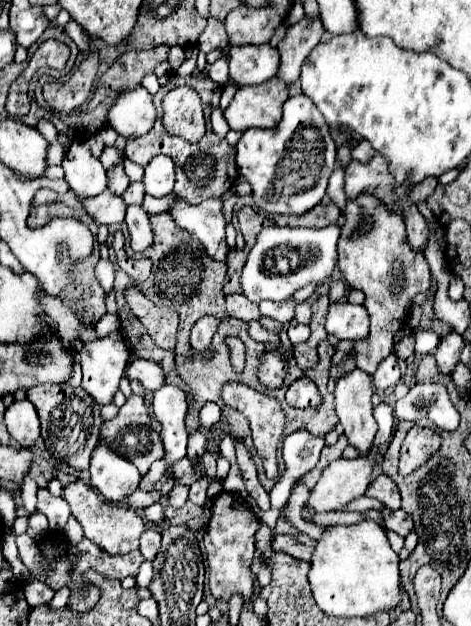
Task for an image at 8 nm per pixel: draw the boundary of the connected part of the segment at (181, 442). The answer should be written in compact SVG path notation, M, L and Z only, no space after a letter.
M163 385L153 393L153 419L161 425L161 441L165 445L165 457L151 465L149 473L141 479L141 489L151 491L161 475L173 467L175 461L187 457L187 393L175 385Z

